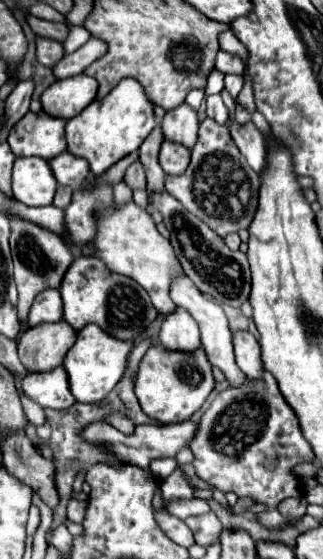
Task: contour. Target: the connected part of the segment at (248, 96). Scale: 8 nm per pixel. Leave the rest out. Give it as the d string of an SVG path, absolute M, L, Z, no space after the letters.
M245 67L244 71L244 80L245 84L238 97L235 99L235 103L247 108L249 113L253 113L256 110L253 88L252 88L252 78L248 74L247 67Z

